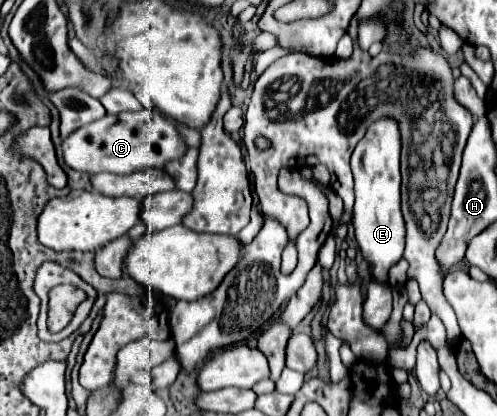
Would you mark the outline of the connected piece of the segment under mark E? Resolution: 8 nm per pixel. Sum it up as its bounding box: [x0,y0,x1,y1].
[353,118,405,282]

